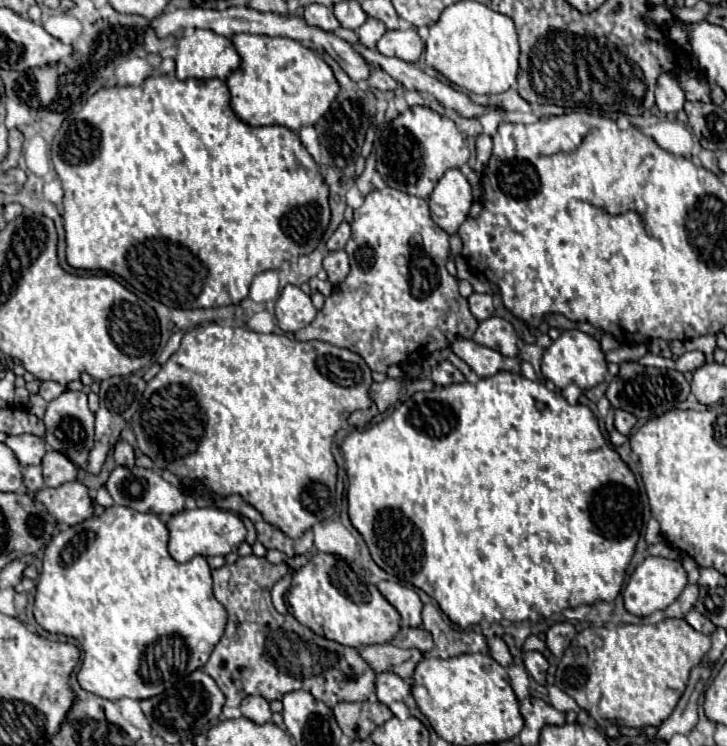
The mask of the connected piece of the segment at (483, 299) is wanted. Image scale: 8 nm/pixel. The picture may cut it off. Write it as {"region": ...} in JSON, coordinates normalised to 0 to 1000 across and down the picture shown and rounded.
{"region":[[[648,393],[645,395],[645,417],[656,430],[667,430],[681,420],[681,406],[678,398],[670,393]]]}

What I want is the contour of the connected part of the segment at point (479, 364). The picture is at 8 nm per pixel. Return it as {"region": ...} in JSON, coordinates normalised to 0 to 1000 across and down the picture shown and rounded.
{"region":[[[626,454],[620,468],[629,479],[634,479],[659,505],[673,505],[686,497],[714,500],[714,484],[706,479],[695,479],[686,471],[678,471],[667,462],[651,460],[651,454]]]}

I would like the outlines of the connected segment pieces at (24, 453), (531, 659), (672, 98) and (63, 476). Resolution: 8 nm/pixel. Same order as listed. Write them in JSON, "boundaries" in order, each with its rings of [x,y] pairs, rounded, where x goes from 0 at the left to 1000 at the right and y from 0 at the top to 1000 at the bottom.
{"boundaries":[[[[26,583],[26,586],[12,586],[7,597],[21,607],[26,621],[32,626],[37,623],[56,623],[56,615],[62,610],[62,588],[51,583]]],[[[728,873],[728,875],[722,875],[722,894],[725,894],[725,899],[728,899],[728,905],[741,916],[741,918],[752,918],[752,910],[750,910],[750,905],[752,905],[752,894],[755,894],[755,889],[750,886],[750,881],[741,875],[741,873]]],[[[909,98],[904,106],[904,122],[901,122],[901,138],[909,151],[931,151],[939,146],[942,138],[942,125],[934,117],[931,106],[926,101]]],[[[70,602],[59,615],[59,639],[65,653],[81,653],[92,645],[103,645],[106,626],[100,626],[100,621],[89,615],[89,610]]]]}

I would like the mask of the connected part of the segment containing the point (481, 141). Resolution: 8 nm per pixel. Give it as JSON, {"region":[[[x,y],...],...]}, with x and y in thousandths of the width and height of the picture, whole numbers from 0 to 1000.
{"region":[[[659,181],[656,184],[656,221],[667,224],[673,210],[675,210],[675,184],[673,181]]]}

